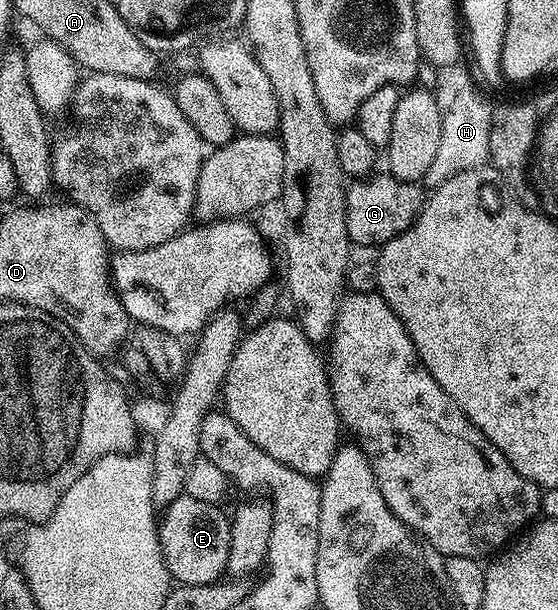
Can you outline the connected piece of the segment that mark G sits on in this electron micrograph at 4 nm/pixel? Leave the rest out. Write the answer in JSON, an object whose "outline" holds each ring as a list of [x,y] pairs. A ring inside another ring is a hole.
{"outline":[[[372,172],[366,178],[356,178],[346,187],[347,199],[345,200],[345,228],[347,229],[347,238],[356,247],[375,246],[382,248],[389,240],[393,240],[407,226],[411,225],[413,220],[423,211],[425,201],[425,190],[420,183],[402,182],[397,180],[390,172]]]}

